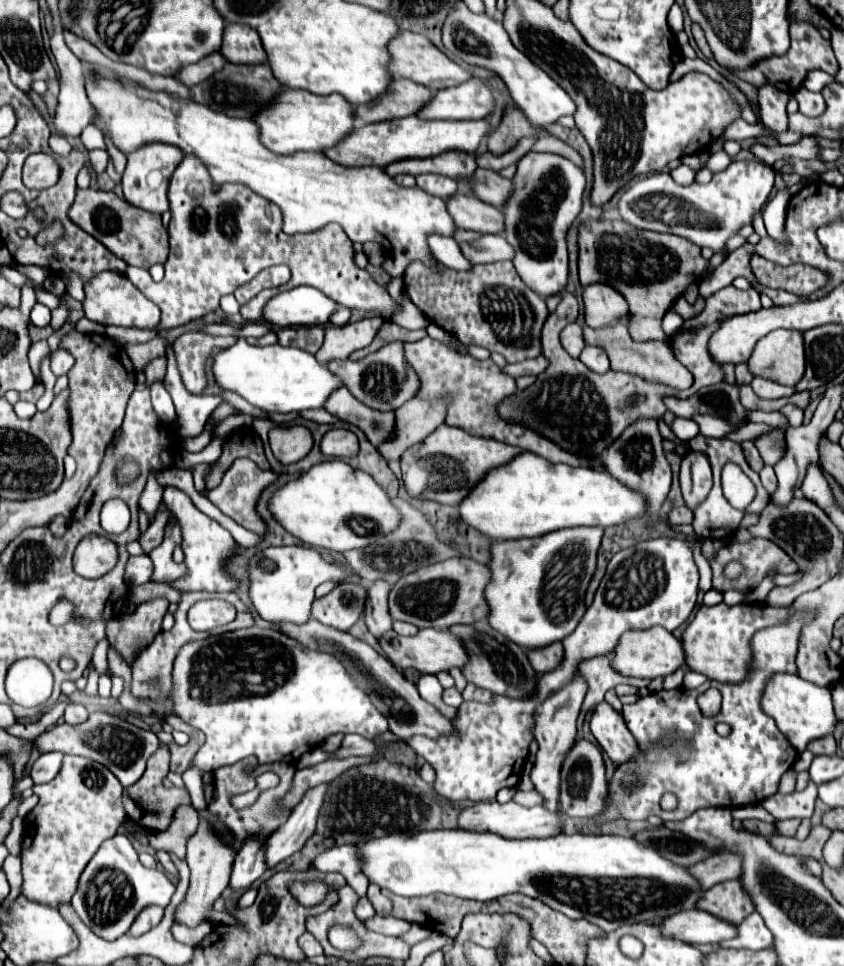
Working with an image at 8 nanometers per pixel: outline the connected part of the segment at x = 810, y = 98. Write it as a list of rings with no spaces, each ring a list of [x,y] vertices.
[[[797,90],[795,92],[795,98],[799,102],[799,112],[805,114],[805,116],[811,116],[811,118],[817,118],[825,112],[825,100],[821,94],[815,94],[815,92],[809,92],[809,90]]]

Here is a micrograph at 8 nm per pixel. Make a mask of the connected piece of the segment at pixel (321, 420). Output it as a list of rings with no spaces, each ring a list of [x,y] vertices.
[[[324,408],[306,410],[301,412],[300,414],[303,418],[317,422],[319,424],[333,425],[340,422],[337,417],[328,413]]]

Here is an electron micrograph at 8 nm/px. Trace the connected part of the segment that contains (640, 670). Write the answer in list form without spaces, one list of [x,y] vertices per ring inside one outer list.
[[[653,626],[651,630],[641,630],[641,632],[637,630],[635,634],[625,634],[619,640],[619,646],[615,648],[611,664],[623,676],[653,680],[653,678],[673,674],[679,668],[685,668],[685,650],[683,650],[683,642],[677,640],[671,632],[667,632],[659,626]]]

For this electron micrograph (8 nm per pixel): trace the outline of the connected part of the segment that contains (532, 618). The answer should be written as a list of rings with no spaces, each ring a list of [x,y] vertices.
[[[599,526],[593,528],[563,528],[549,532],[539,538],[523,538],[509,542],[493,542],[491,546],[491,586],[487,586],[487,602],[491,606],[489,624],[501,632],[513,644],[519,644],[525,650],[537,650],[549,646],[553,642],[561,642],[567,638],[579,624],[585,614],[583,596],[587,584],[595,572],[597,548],[601,544],[603,530]]]

